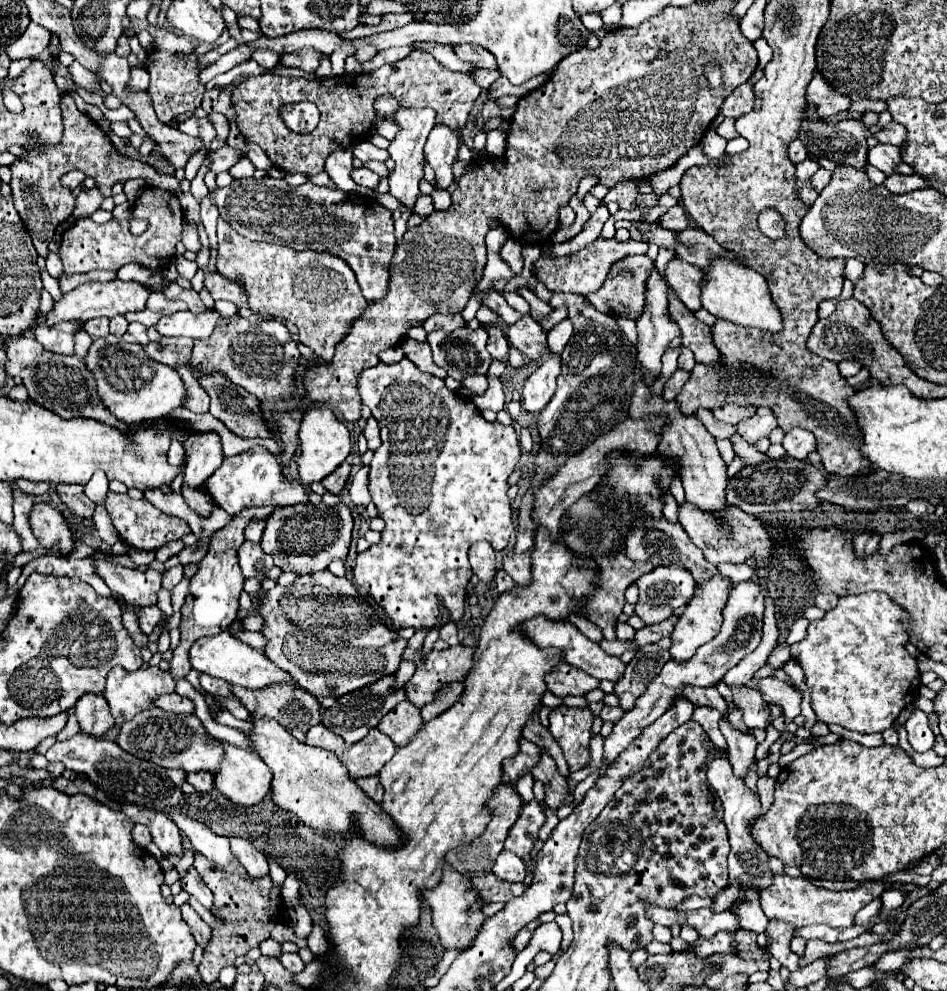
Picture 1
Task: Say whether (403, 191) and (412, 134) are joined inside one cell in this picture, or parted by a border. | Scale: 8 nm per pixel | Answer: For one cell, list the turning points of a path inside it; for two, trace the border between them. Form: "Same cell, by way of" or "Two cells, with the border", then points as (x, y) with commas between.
Same cell, by way of (404, 140)

